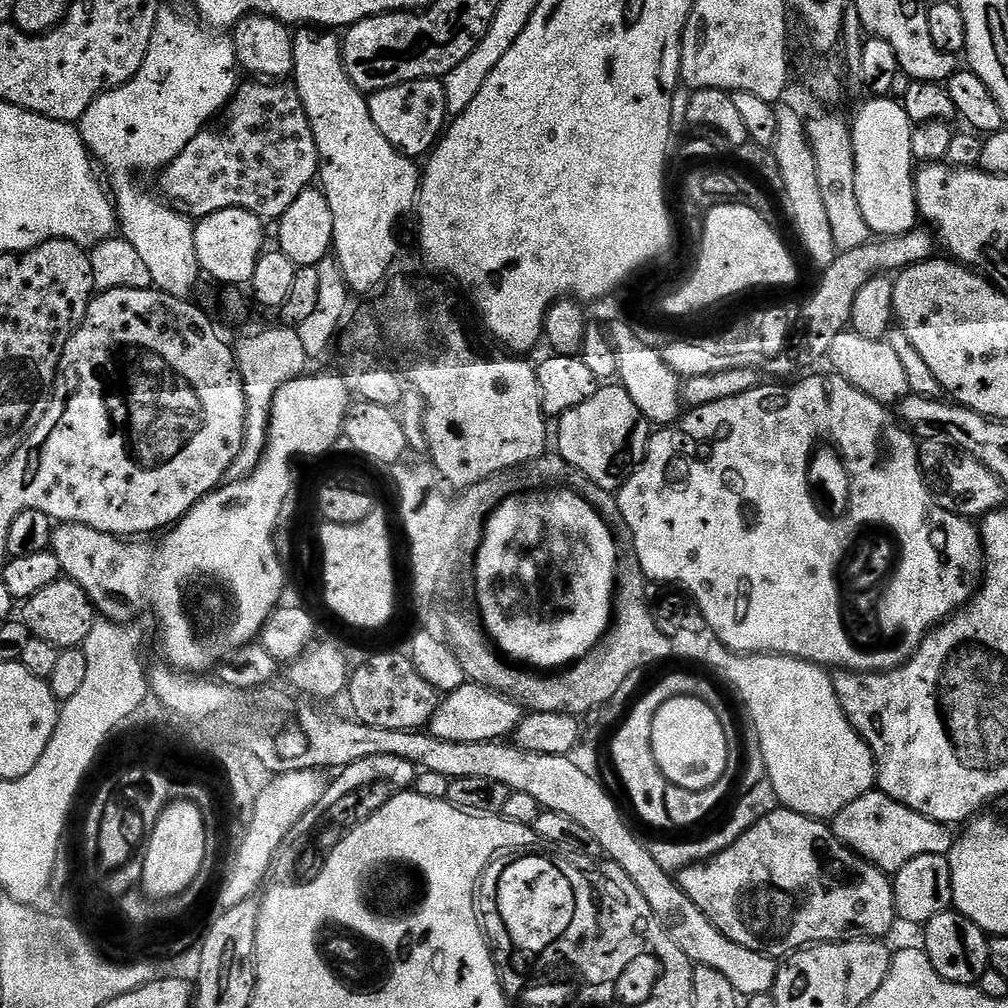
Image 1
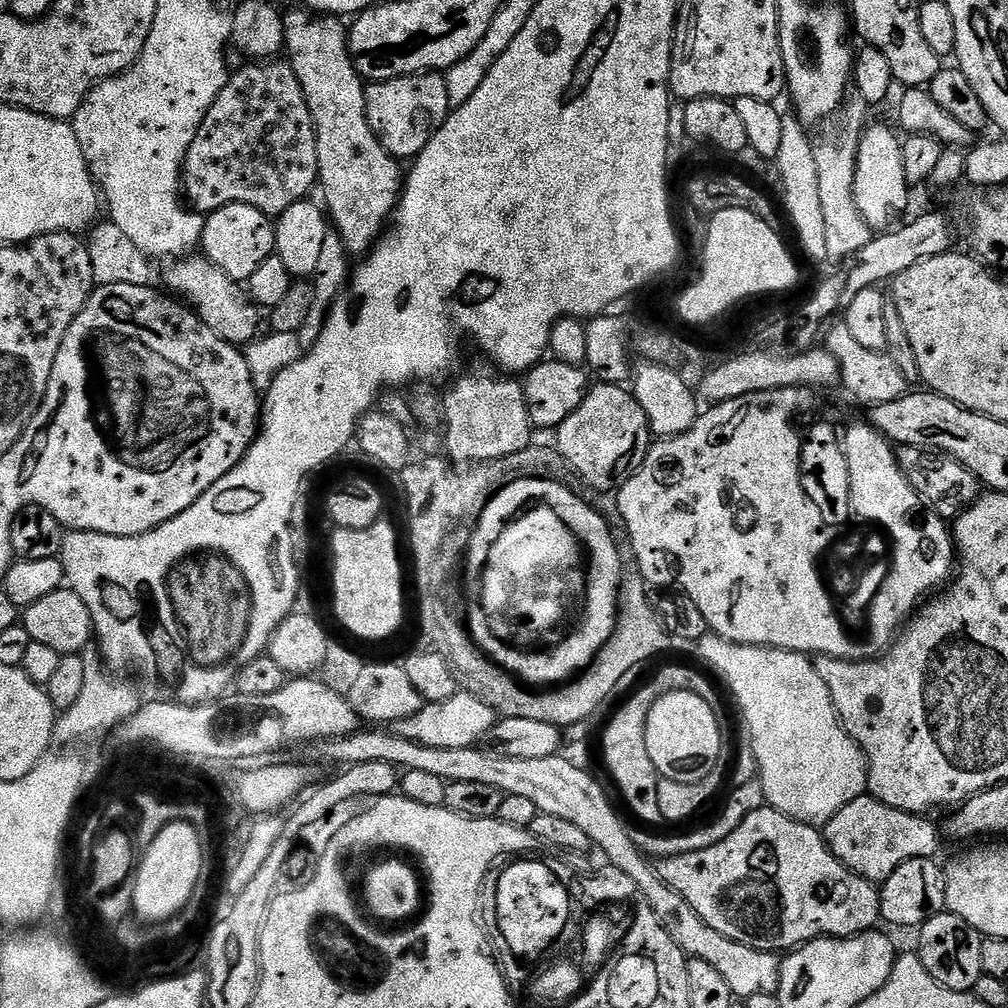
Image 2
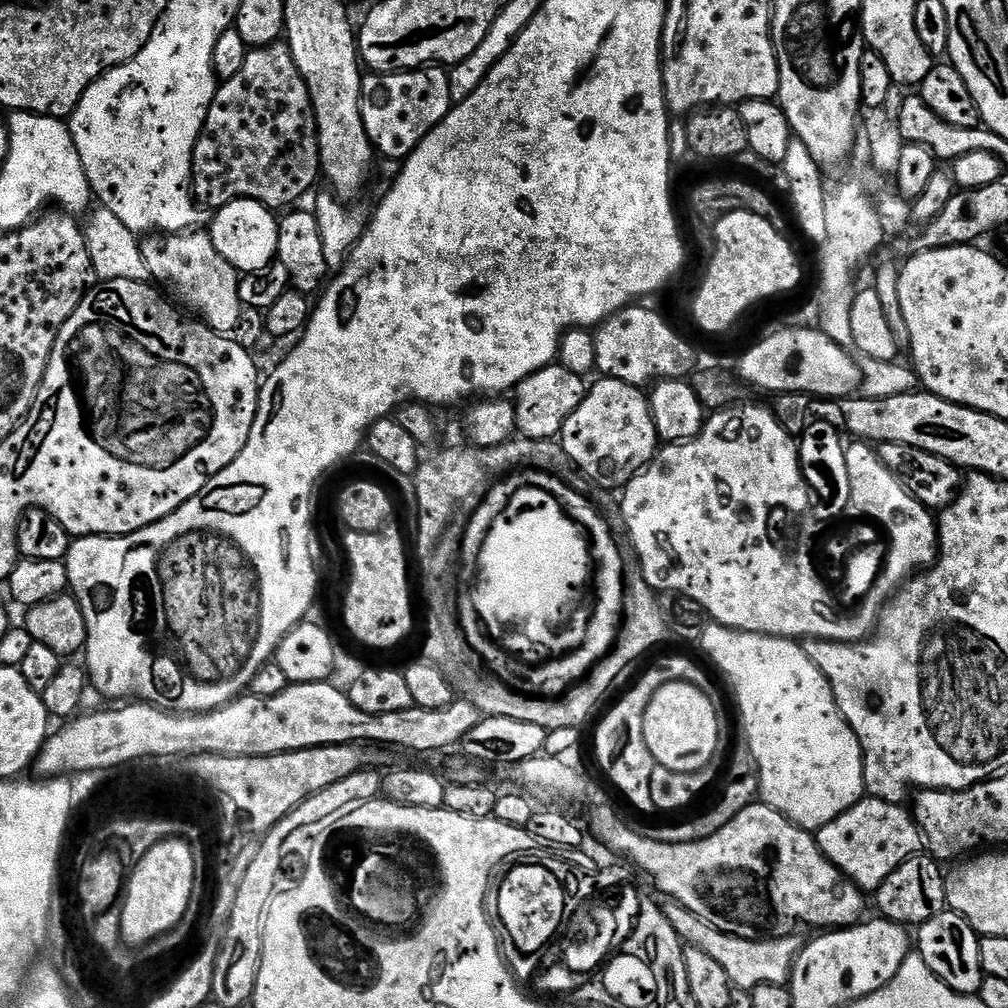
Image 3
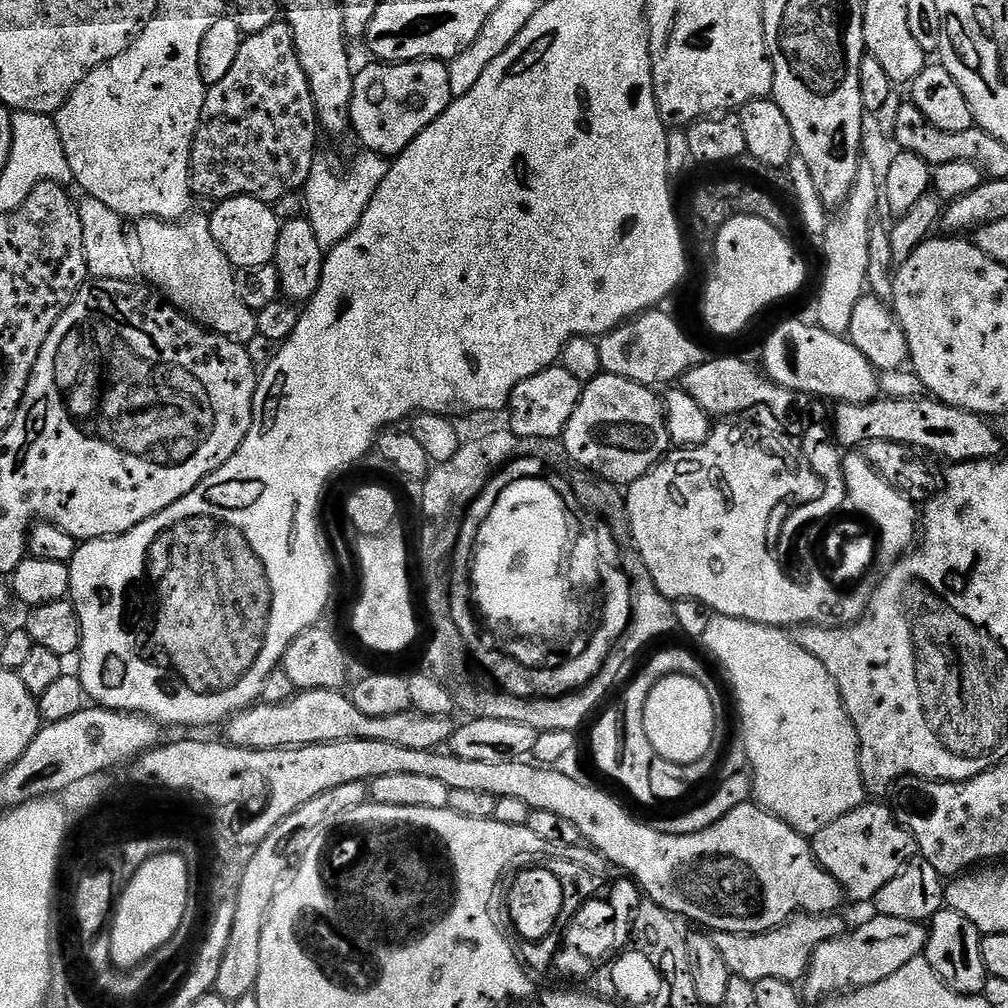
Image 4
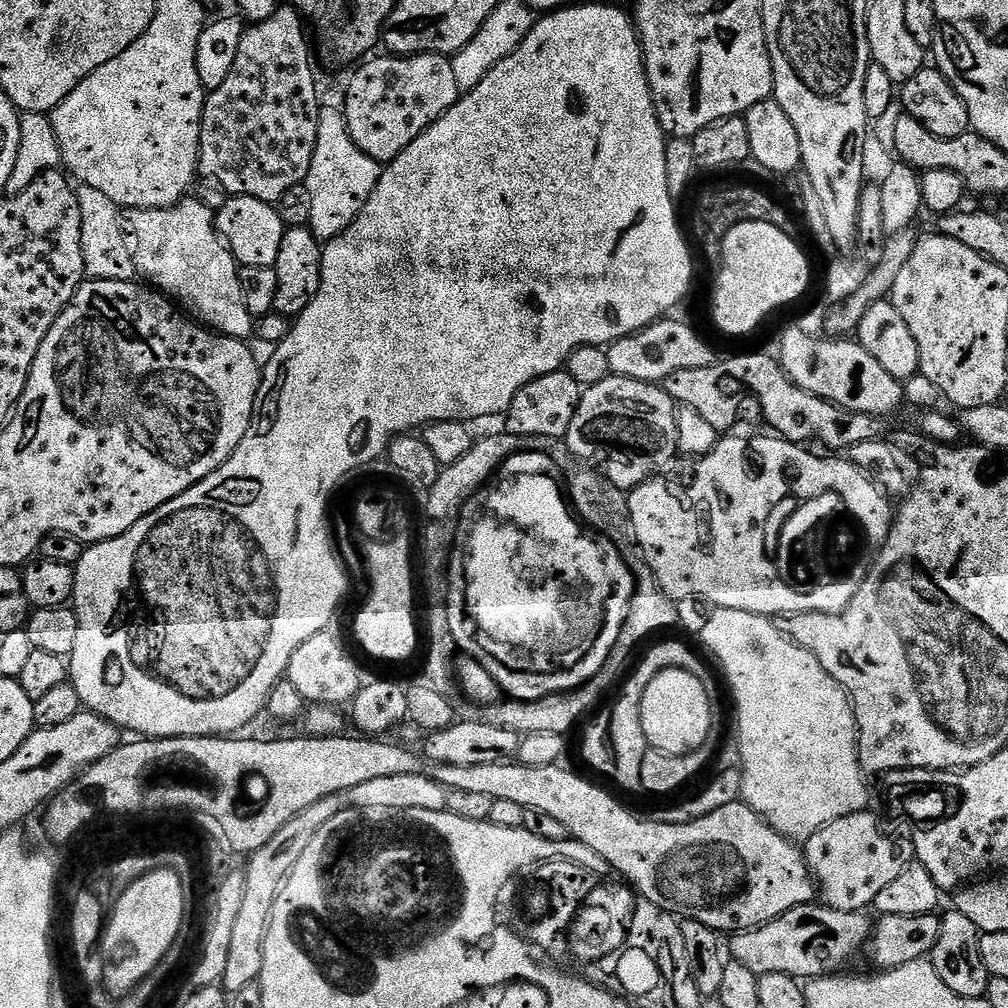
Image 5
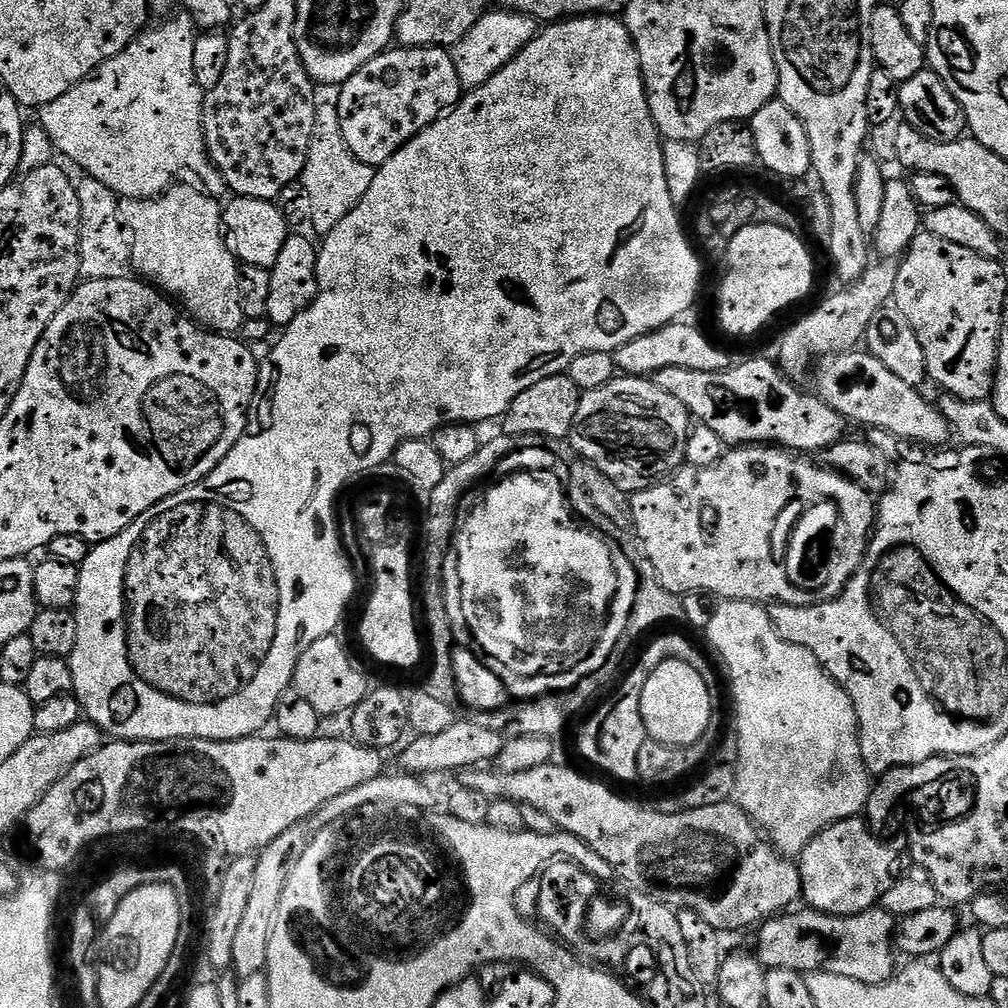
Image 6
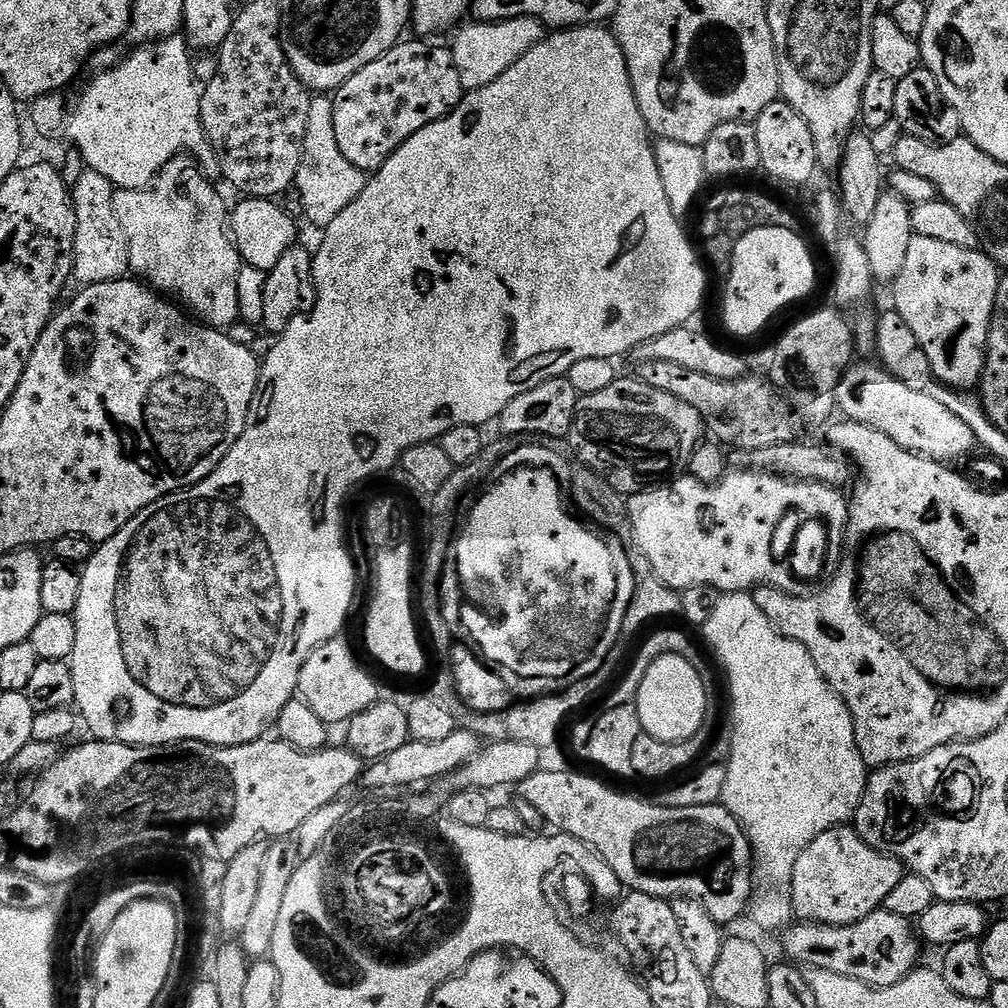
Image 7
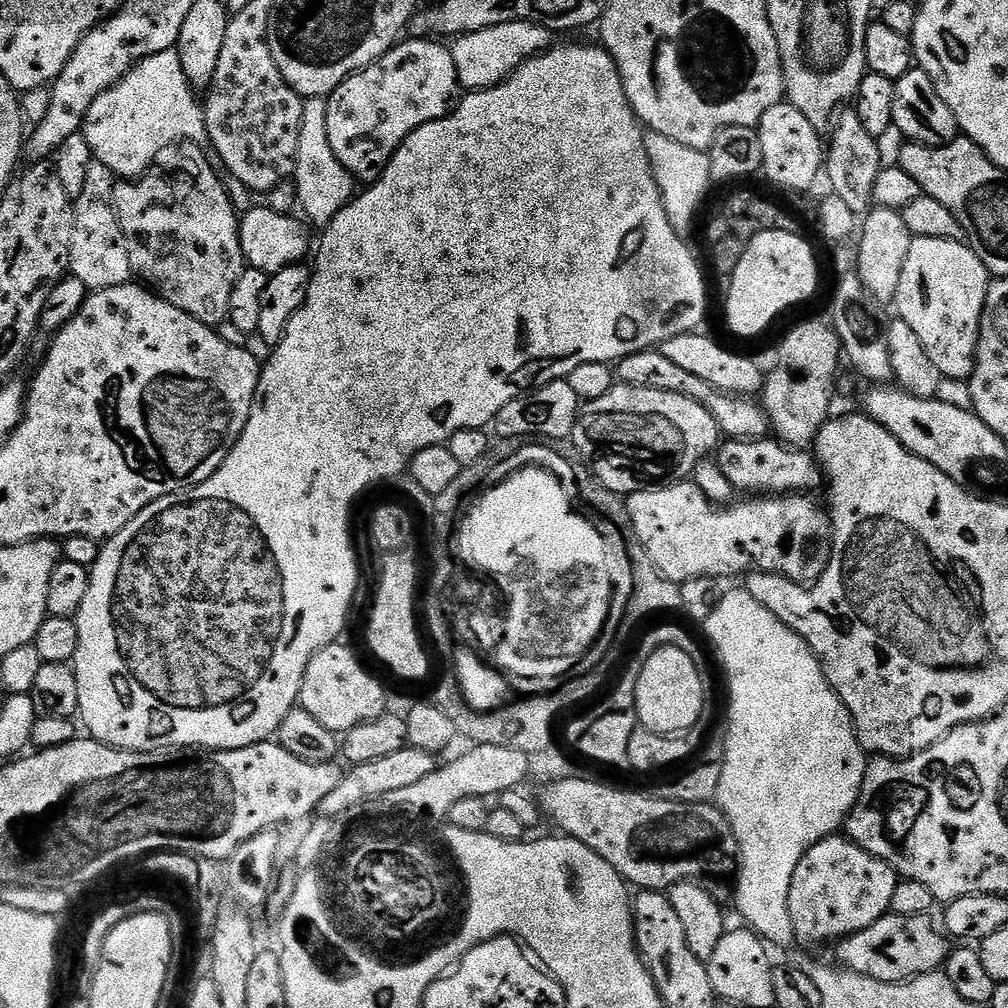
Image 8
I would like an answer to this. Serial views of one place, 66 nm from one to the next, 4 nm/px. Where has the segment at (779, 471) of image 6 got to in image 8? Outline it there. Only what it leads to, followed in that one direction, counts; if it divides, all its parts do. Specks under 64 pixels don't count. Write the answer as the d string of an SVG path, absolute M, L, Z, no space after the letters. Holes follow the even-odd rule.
M672 482L663 488L647 488L627 497L630 522L634 522L636 536L642 542L644 553L668 580L678 585L690 578L703 576L743 577L749 570L775 572L787 580L807 585L817 574L823 573L825 561L820 560L820 543L825 543L830 528L827 515L804 494L768 494L763 498L744 498L731 506L714 506L698 490L695 482Z

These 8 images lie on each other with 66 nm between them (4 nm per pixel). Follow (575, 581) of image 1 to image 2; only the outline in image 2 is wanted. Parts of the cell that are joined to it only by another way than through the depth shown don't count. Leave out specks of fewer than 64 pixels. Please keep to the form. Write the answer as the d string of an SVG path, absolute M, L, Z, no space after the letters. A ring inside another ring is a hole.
M519 480L510 482L503 490L495 496L486 506L486 510L480 515L476 528L472 532L472 542L466 553L466 572L480 572L480 588L489 588L489 569L492 568L492 555L496 551L496 545L508 529L515 527L520 520L527 519L532 512L548 511L560 521L564 532L571 537L572 548L576 548L576 580L580 580L580 588L590 588L590 610L584 618L585 622L576 625L576 604L572 604L572 621L556 634L556 642L552 646L550 656L520 656L512 652L512 668L508 673L515 676L517 680L528 686L556 686L569 678L575 677L577 673L588 667L602 650L602 646L610 638L610 634L616 625L616 595L620 592L620 555L616 549L616 543L612 541L612 529L608 527L604 517L588 503L583 495L575 496L573 489L567 484L559 484L557 480Z

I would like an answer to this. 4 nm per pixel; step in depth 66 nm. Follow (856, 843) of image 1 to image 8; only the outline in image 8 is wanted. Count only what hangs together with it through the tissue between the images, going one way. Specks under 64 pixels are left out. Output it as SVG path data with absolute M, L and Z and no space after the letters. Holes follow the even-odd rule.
M847 835L828 836L806 850L802 862L798 862L798 870L794 870L794 882L790 882L790 918L797 941L801 945L824 944L827 940L839 942L866 930L866 926L874 926L874 922L889 915L897 883L896 872L889 864L882 862L882 858L862 850Z

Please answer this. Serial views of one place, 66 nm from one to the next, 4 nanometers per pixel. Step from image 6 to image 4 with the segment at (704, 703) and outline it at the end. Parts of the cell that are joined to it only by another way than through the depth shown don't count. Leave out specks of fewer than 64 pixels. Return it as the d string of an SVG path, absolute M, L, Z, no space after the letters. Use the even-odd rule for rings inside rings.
M667 676L650 690L644 703L644 729L653 753L661 760L678 764L698 762L714 746L718 717L706 686L694 678Z

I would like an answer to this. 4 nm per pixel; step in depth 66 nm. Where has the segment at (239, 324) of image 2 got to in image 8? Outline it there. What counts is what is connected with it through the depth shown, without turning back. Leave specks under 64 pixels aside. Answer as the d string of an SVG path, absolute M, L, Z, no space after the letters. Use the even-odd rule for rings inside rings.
M191 142L163 148L143 176L124 178L116 183L110 199L128 243L133 273L141 276L139 279L160 299L178 306L178 310L186 310L186 314L198 318L198 322L215 326L228 319L230 293L234 282L244 273L246 261L240 245L236 207L224 188L221 173L212 169L213 161L204 150Z

